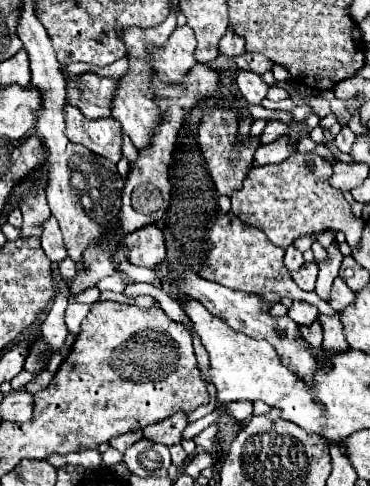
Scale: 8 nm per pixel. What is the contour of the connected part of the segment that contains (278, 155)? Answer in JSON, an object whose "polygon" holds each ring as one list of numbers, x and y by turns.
{"polygon":[[289,133,281,135,277,141,269,143,267,147,259,147,255,151,255,163,257,165,267,165,267,163,281,163,283,159,287,159,291,153,295,153,297,143,291,141]]}

